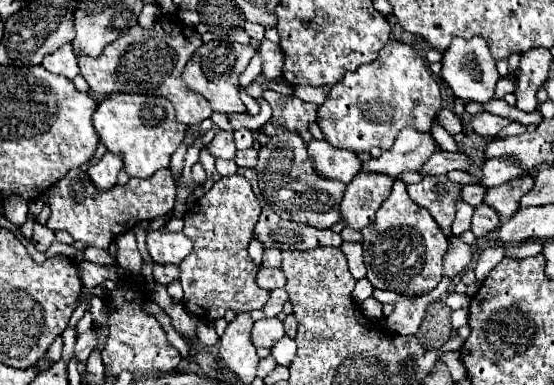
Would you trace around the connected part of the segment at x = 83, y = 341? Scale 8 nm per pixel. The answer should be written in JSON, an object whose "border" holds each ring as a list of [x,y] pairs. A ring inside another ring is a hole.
{"border":[[[93,330],[81,334],[77,338],[77,344],[75,344],[75,360],[81,362],[81,364],[85,364],[85,360],[93,352],[93,344],[97,344],[97,340],[93,340]]]}

